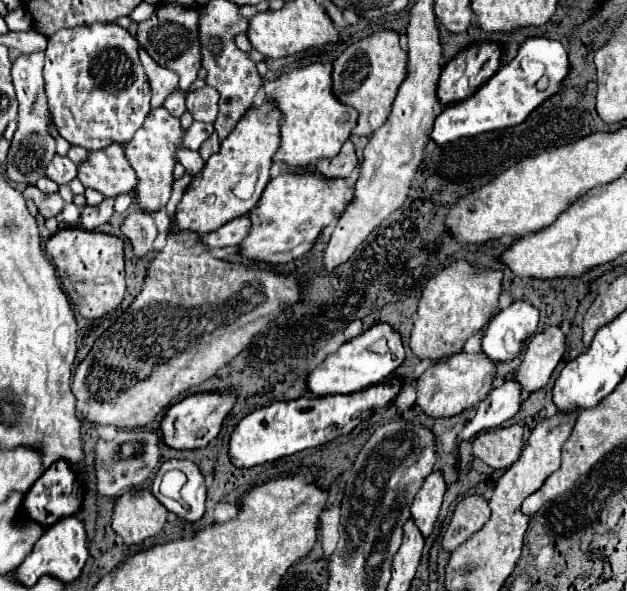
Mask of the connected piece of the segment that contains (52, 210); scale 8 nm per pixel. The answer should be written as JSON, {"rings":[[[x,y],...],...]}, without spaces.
{"rings":[[[34,185],[26,187],[24,197],[34,201],[34,205],[38,207],[38,213],[40,213],[44,219],[56,217],[56,215],[58,215],[58,213],[64,209],[64,201],[62,201],[62,197],[60,197],[58,193],[48,195],[48,193],[42,193],[40,189],[36,189]]]}

